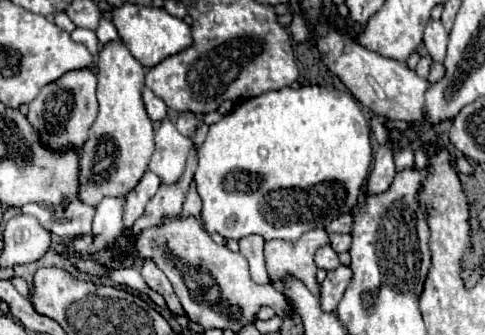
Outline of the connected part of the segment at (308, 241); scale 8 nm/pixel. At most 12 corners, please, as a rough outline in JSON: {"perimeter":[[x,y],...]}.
{"perimeter":[[324,228],[296,242],[268,240],[264,258],[272,286],[286,294],[298,278],[320,296],[314,252],[328,244]]}

